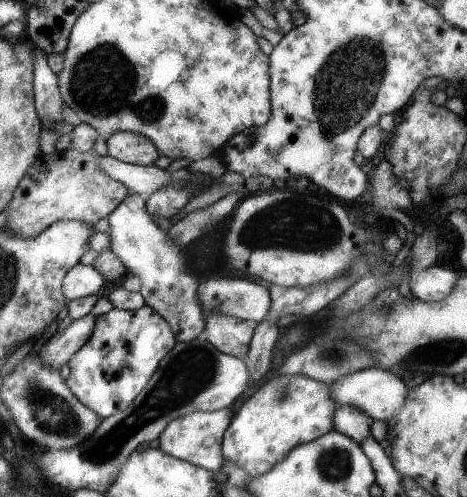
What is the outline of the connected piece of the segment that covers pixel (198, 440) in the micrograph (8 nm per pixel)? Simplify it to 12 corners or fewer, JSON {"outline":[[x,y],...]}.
{"outline":[[230,409],[171,420],[159,436],[170,456],[218,471]]}

